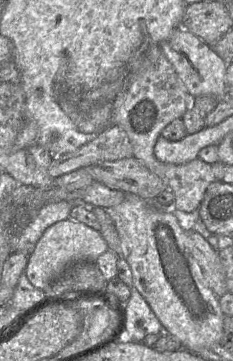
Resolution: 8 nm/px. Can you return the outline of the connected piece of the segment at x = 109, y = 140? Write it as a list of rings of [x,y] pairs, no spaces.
[[[111,125],[95,139],[78,150],[53,156],[48,172],[53,178],[102,161],[117,161],[133,155],[133,147],[126,132]]]

